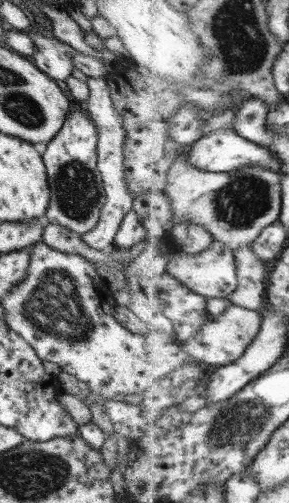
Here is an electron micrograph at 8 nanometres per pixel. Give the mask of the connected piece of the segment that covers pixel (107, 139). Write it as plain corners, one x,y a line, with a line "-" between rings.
89,77
84,82
89,94
86,100
87,116
91,123
95,125
95,131
97,131
96,165
103,185
104,200
103,205
100,207
97,223
90,231
80,235
80,239
91,250
103,250
112,246
123,216
132,209
133,197
129,194
125,176
123,176
123,124
121,124
121,114
111,110
110,89
107,86
105,77

